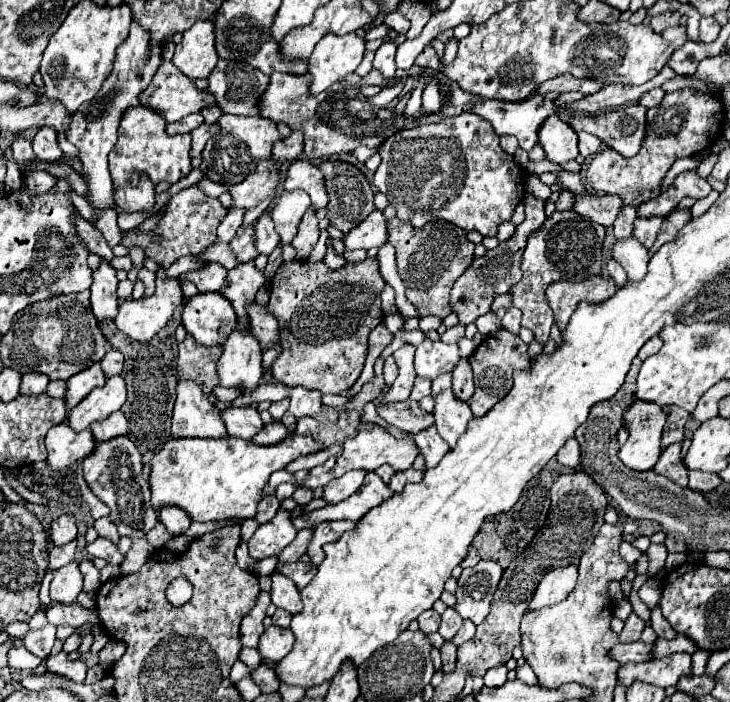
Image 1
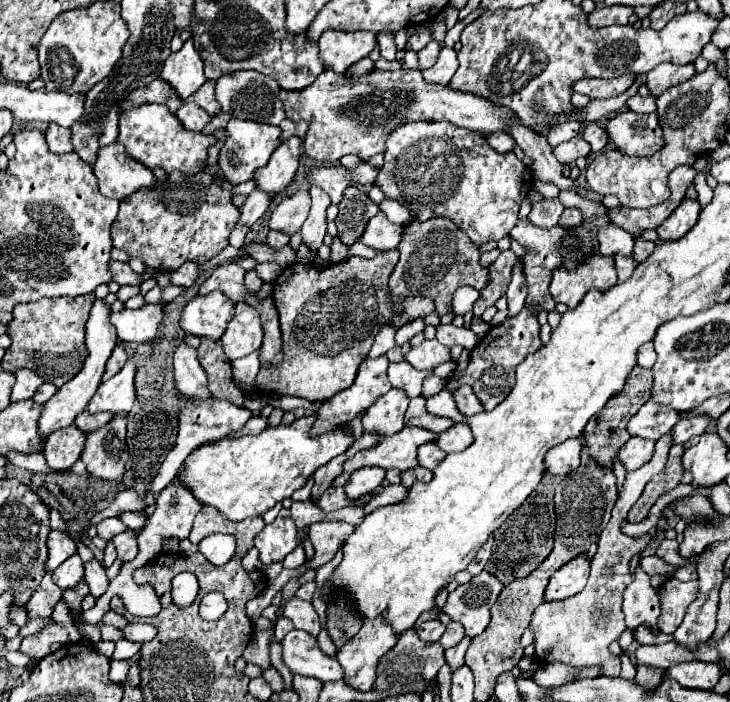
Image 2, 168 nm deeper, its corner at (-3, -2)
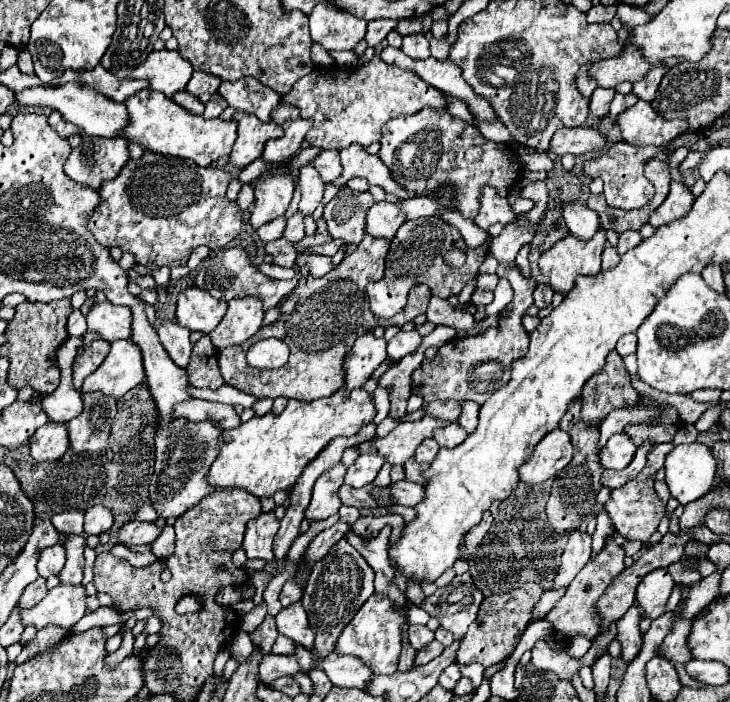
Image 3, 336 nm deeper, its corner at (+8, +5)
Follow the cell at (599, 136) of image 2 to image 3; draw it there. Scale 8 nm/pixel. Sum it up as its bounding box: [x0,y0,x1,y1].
[589,89,615,117]

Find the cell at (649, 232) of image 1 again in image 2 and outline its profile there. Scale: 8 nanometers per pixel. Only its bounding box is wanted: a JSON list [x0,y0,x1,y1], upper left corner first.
[632,238,656,262]

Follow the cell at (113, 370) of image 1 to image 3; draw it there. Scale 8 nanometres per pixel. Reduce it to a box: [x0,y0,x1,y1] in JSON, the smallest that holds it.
[73,339,109,391]

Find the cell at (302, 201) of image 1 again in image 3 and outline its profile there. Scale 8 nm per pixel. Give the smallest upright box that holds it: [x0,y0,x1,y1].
[251,175,293,229]

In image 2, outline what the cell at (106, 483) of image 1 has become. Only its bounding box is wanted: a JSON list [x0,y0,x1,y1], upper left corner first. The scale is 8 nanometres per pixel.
[80,414,130,480]

